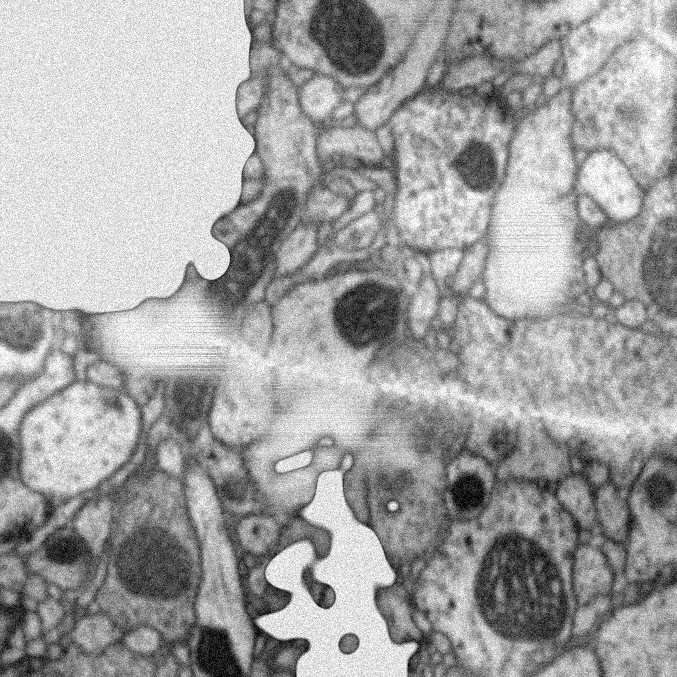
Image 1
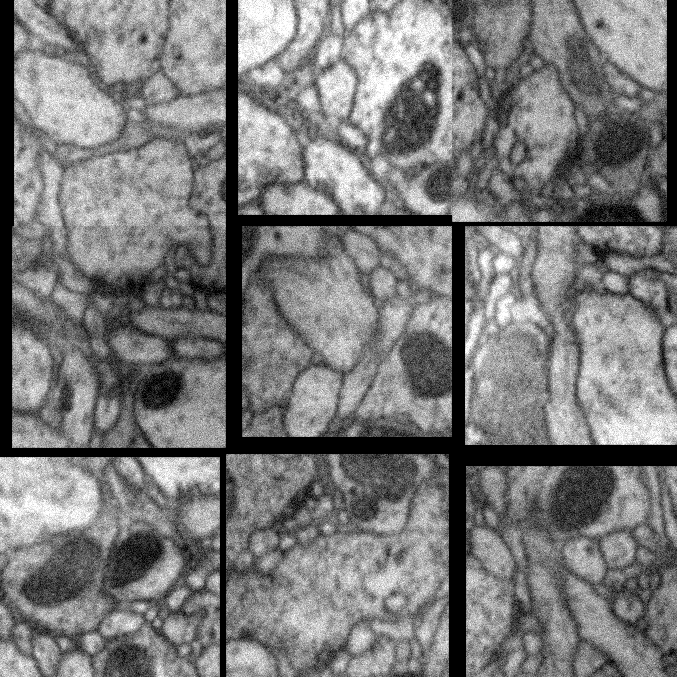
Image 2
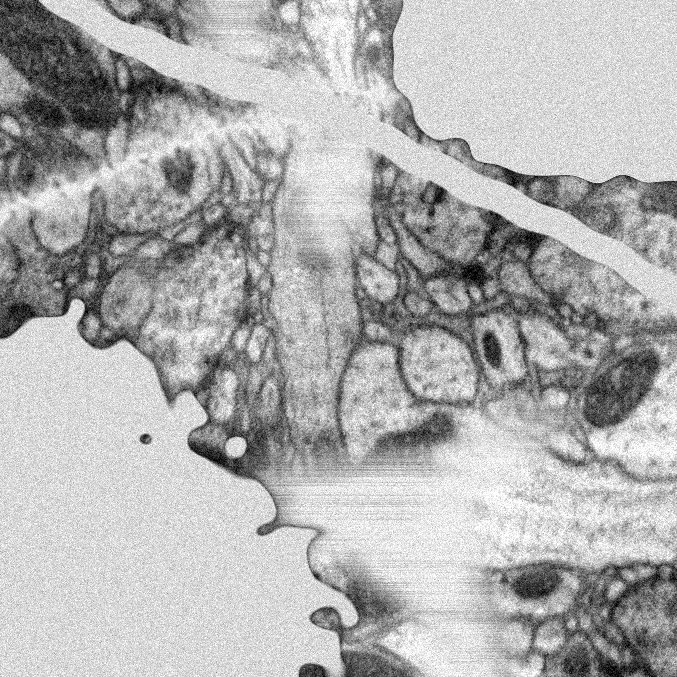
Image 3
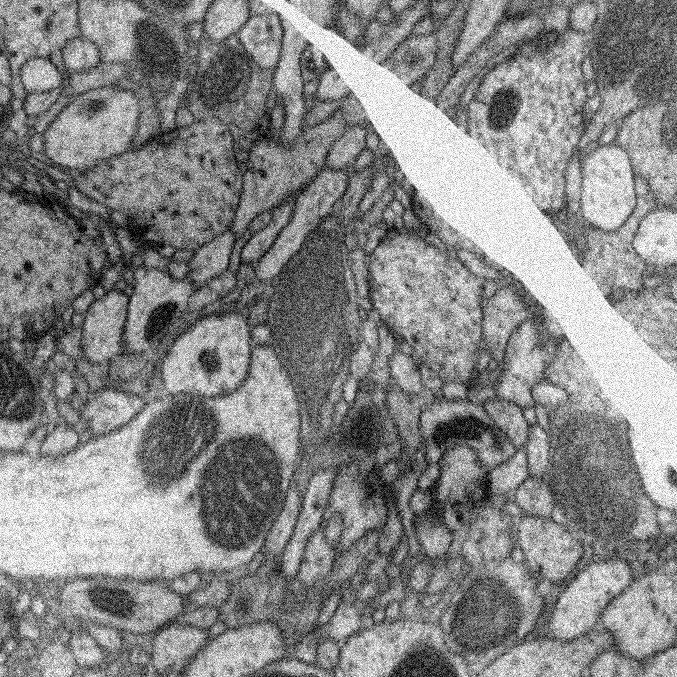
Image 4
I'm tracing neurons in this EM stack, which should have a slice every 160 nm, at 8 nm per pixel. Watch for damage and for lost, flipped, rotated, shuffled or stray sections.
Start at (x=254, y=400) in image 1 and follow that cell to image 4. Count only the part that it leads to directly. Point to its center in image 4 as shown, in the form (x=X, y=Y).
(x=214, y=356)

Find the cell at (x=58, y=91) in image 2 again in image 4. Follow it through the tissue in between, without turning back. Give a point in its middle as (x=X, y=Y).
(x=96, y=127)

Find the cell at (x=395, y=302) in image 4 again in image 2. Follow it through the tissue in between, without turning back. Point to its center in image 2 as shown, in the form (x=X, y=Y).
(x=306, y=606)

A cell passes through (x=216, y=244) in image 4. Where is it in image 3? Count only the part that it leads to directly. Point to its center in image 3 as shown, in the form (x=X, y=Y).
(x=448, y=292)

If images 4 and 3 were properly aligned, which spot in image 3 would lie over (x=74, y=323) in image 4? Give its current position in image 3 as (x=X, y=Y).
(x=569, y=329)

